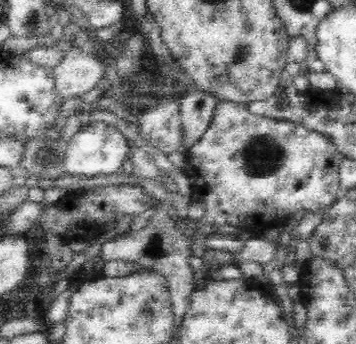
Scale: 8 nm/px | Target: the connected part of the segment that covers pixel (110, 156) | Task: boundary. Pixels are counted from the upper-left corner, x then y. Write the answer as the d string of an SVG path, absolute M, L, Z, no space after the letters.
M94 121L72 134L62 155L63 170L65 174L81 178L114 173L121 167L126 154L126 141L122 139L122 133L104 121Z

